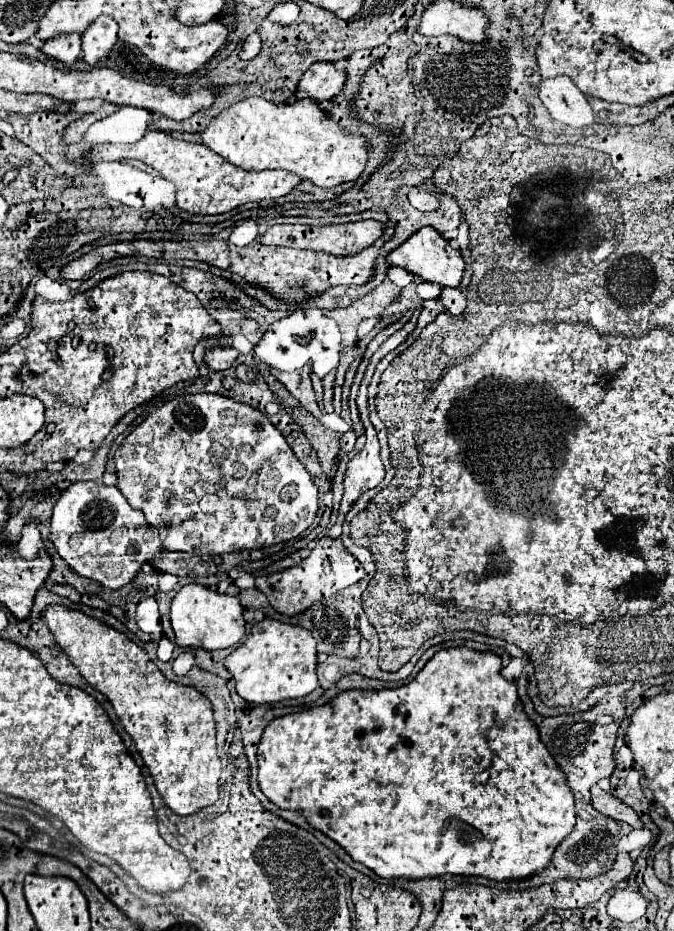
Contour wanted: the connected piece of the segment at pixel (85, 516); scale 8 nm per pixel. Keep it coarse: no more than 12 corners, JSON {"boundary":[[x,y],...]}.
{"boundary":[[71,484],[49,540],[109,590],[165,550],[119,488]]}

